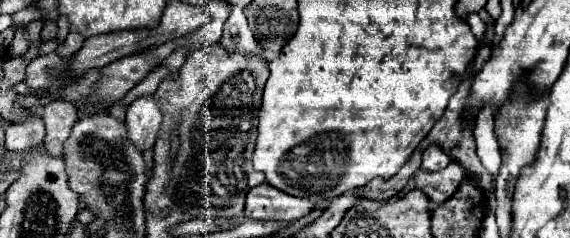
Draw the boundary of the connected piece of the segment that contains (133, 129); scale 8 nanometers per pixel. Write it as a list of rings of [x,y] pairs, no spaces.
[[[138,97],[134,103],[130,103],[126,111],[126,125],[128,125],[128,139],[136,141],[140,149],[148,149],[154,145],[156,135],[160,131],[162,113],[158,107],[158,101],[148,97]]]

